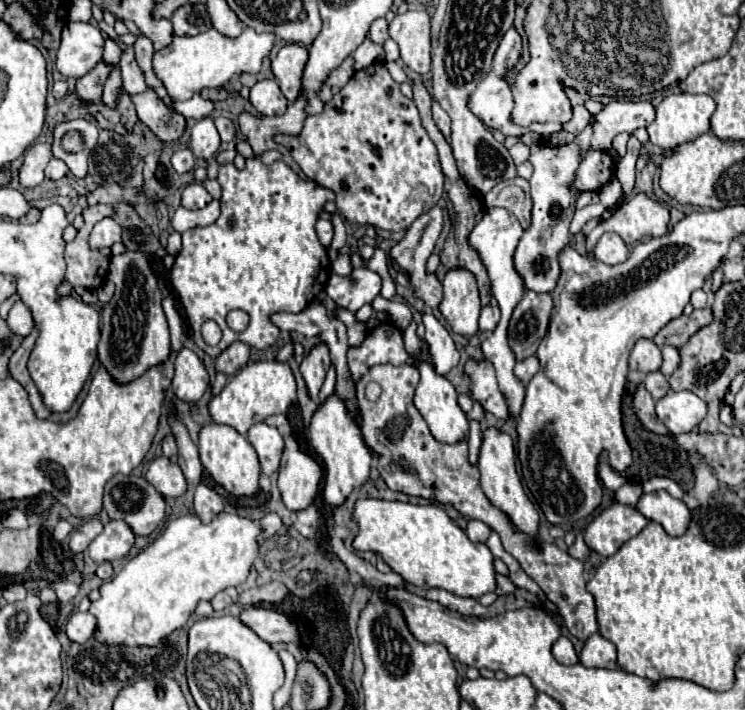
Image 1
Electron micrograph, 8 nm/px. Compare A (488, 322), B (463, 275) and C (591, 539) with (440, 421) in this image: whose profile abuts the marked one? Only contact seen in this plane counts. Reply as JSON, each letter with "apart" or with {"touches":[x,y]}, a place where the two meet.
{"A":"apart","B":"apart","C":"apart"}

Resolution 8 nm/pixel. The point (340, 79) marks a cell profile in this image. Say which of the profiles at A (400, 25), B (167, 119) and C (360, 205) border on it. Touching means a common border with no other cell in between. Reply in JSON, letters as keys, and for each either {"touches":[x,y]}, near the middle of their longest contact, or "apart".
{"A":"apart","B":"apart","C":{"touches":[341,88]}}

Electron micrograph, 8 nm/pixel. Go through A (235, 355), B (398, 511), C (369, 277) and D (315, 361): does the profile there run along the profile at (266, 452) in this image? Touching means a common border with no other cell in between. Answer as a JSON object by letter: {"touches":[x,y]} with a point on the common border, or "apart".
{"A":"apart","B":"apart","C":"apart","D":"apart"}

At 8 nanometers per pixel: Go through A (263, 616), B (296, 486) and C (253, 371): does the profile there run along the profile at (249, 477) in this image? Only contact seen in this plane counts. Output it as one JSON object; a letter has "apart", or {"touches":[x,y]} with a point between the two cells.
{"A":"apart","B":"apart","C":{"touches":[230,426]}}

